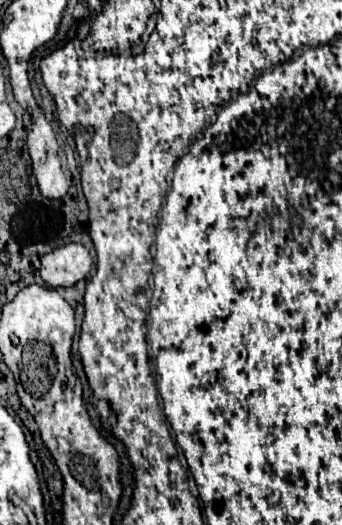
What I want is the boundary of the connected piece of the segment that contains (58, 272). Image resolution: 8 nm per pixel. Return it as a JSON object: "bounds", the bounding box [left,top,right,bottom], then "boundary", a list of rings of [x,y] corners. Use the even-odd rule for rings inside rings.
{"bounds":[40,243,92,287],"boundary":[[[82,243],[62,245],[42,257],[40,275],[50,287],[70,287],[92,269],[92,257]]]}

